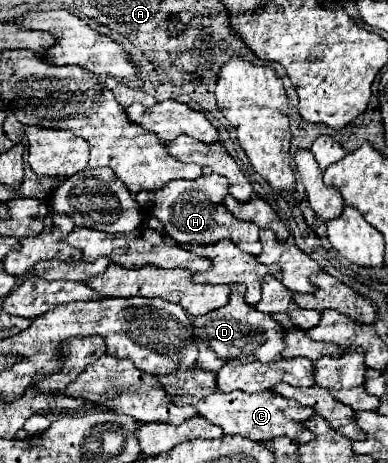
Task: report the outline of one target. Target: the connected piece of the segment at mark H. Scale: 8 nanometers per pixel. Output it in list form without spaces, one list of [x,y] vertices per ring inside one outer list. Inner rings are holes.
[[[205,173],[199,179],[177,179],[167,183],[159,191],[141,191],[137,193],[137,203],[149,211],[153,217],[157,217],[165,231],[177,241],[177,243],[217,243],[221,239],[231,239],[239,245],[241,251],[259,255],[261,253],[261,241],[259,241],[259,227],[249,221],[239,221],[233,215],[229,215],[229,209],[225,207],[223,199],[229,195],[227,179],[217,173]]]

